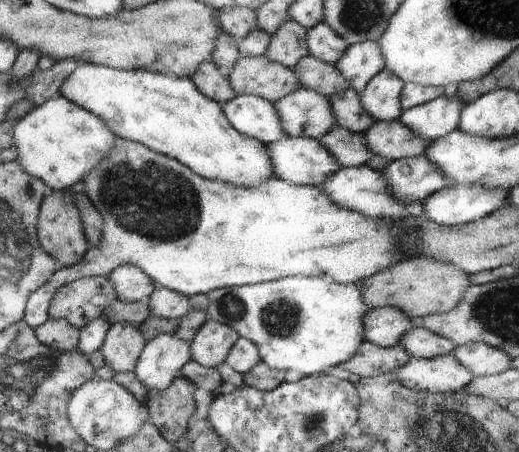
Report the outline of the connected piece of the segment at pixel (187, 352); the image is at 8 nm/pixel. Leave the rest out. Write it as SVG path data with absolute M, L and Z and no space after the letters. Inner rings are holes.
M178 333L162 334L147 343L137 365L137 375L141 381L153 389L167 390L180 376L187 363L193 361L191 341L181 339Z

